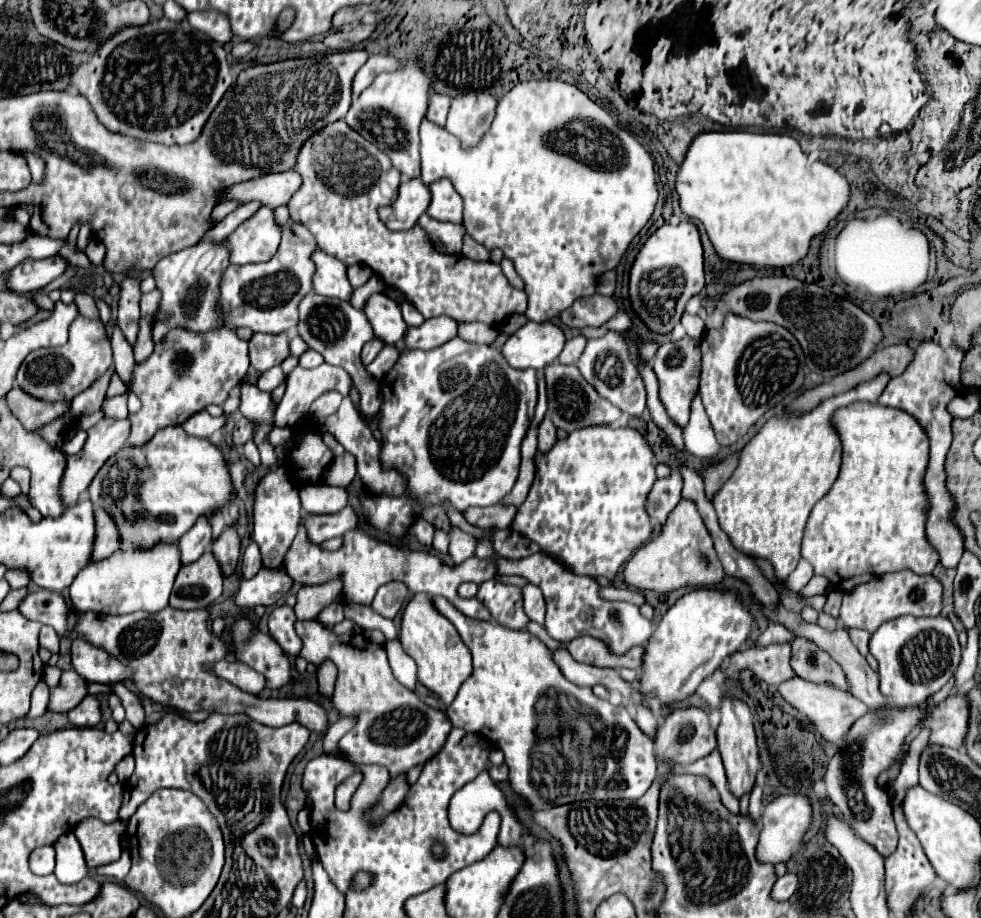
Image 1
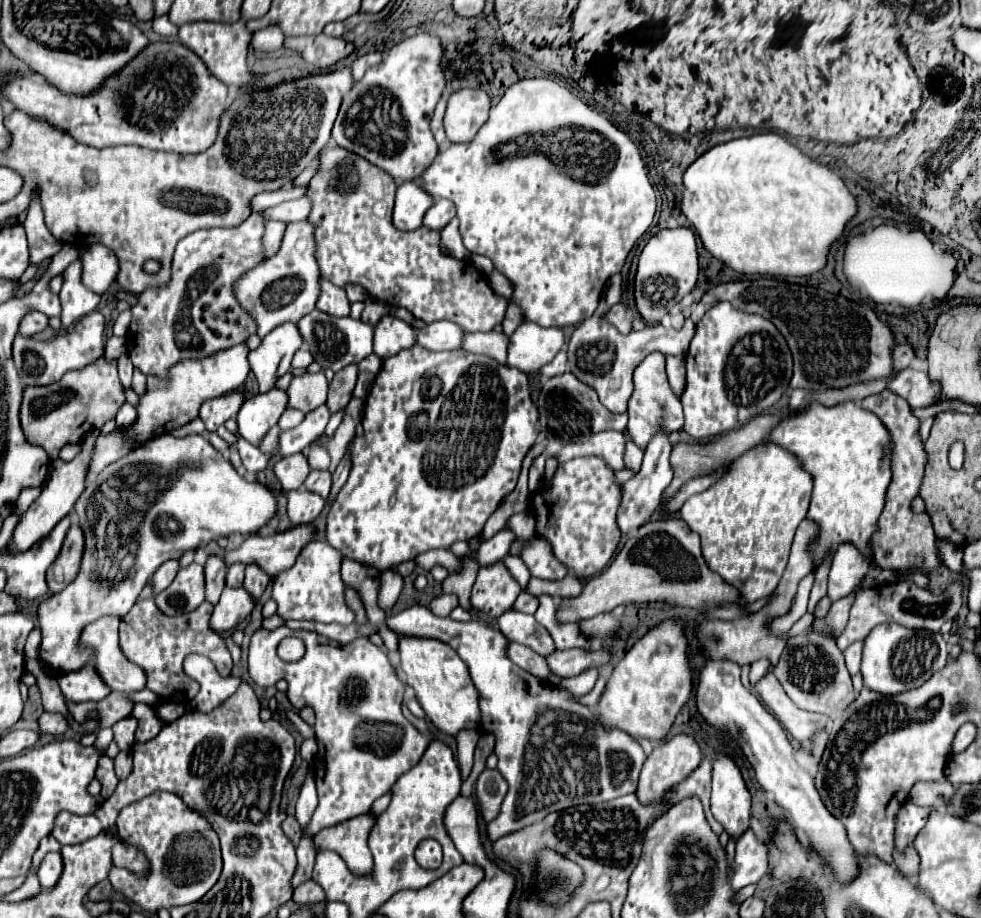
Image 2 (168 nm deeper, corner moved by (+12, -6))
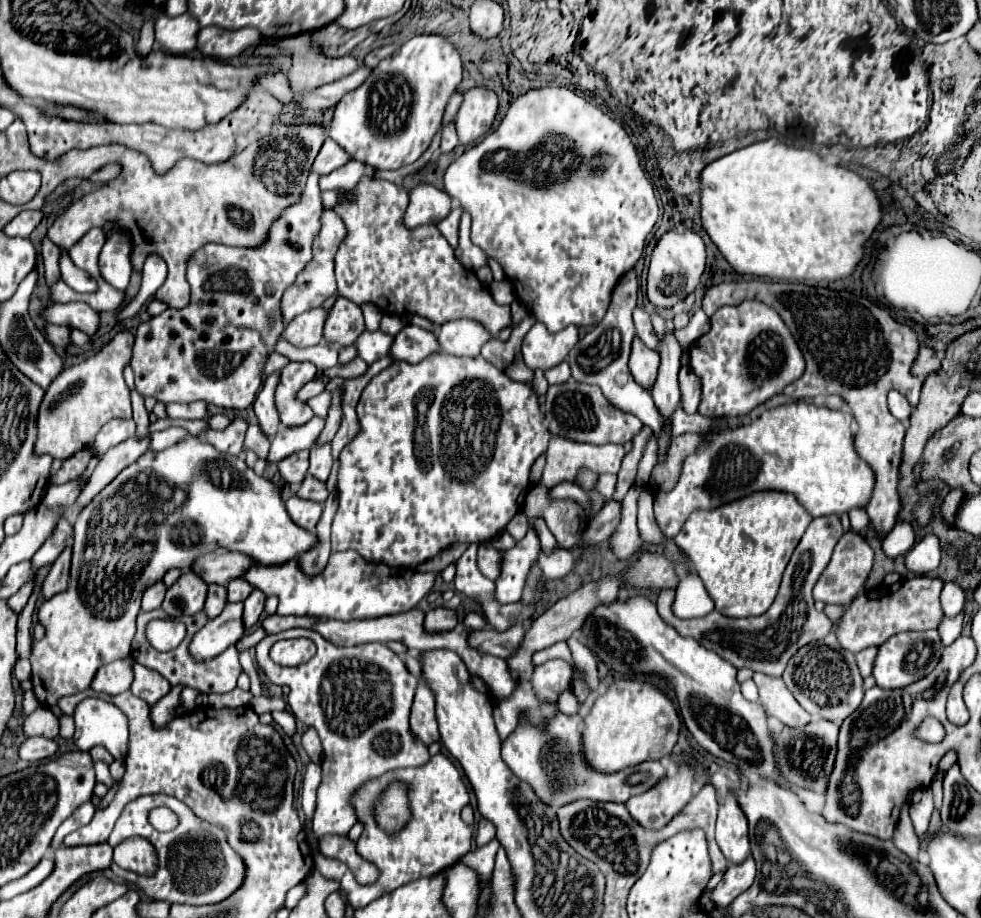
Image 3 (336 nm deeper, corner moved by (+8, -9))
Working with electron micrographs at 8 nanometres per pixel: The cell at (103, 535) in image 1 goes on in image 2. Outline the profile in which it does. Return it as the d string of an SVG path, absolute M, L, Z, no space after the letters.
M73 522L69 532L67 532L67 538L63 542L61 554L59 554L57 562L55 562L55 564L63 562L63 576L61 578L49 576L49 590L51 592L59 592L65 586L69 586L69 582L73 582L73 578L77 576L77 570L81 568L81 554L83 554L83 550L85 550L83 530L81 530L79 522Z

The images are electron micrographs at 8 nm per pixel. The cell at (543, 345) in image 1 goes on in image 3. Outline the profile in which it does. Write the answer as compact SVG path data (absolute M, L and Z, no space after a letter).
M535 323L523 341L523 359L531 369L543 369L559 365L579 341L579 327L569 325L559 333L549 333L543 323Z

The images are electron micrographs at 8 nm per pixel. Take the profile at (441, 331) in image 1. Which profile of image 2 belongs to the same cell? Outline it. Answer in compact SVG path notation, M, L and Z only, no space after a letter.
M439 320L419 328L417 344L433 352L455 350L455 348L461 348L461 336L463 336L463 330L457 324L449 320Z

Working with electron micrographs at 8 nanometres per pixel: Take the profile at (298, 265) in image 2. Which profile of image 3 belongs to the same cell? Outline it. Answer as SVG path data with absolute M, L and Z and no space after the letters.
M323 211L321 223L323 223L321 231L319 231L319 235L315 237L315 243L313 243L313 261L299 273L297 281L283 295L281 309L283 309L283 319L285 321L291 321L293 317L297 317L303 311L321 307L337 289L335 287L335 273L333 273L333 259L335 259L335 253L337 253L341 241L345 239L345 223L341 221L341 217L337 217L335 211Z

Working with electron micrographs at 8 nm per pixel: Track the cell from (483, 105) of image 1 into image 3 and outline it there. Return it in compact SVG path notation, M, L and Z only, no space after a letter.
M485 87L469 89L455 119L459 141L463 145L469 145L489 133L497 117L497 107L499 103L493 91Z

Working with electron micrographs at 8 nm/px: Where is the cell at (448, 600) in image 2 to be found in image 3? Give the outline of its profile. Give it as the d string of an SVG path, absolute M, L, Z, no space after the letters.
M437 607L425 615L425 629L427 633L437 633L437 631L447 631L457 625L457 613L451 609Z

